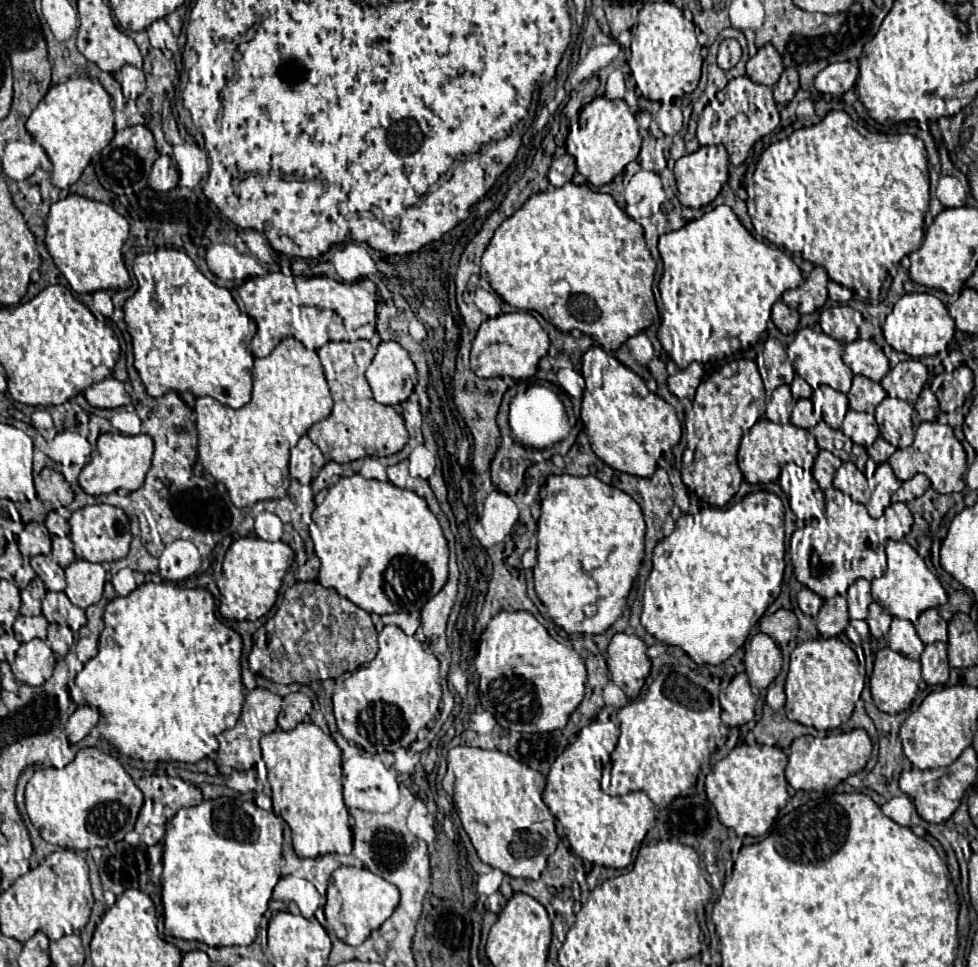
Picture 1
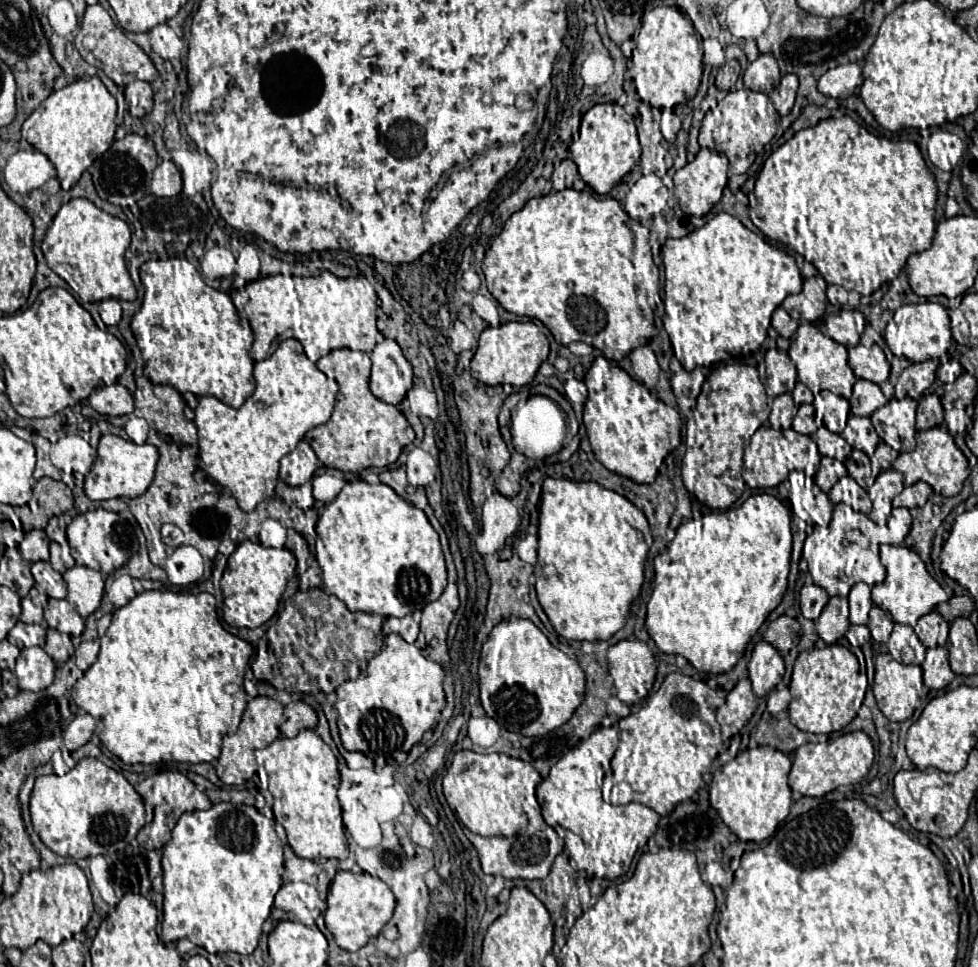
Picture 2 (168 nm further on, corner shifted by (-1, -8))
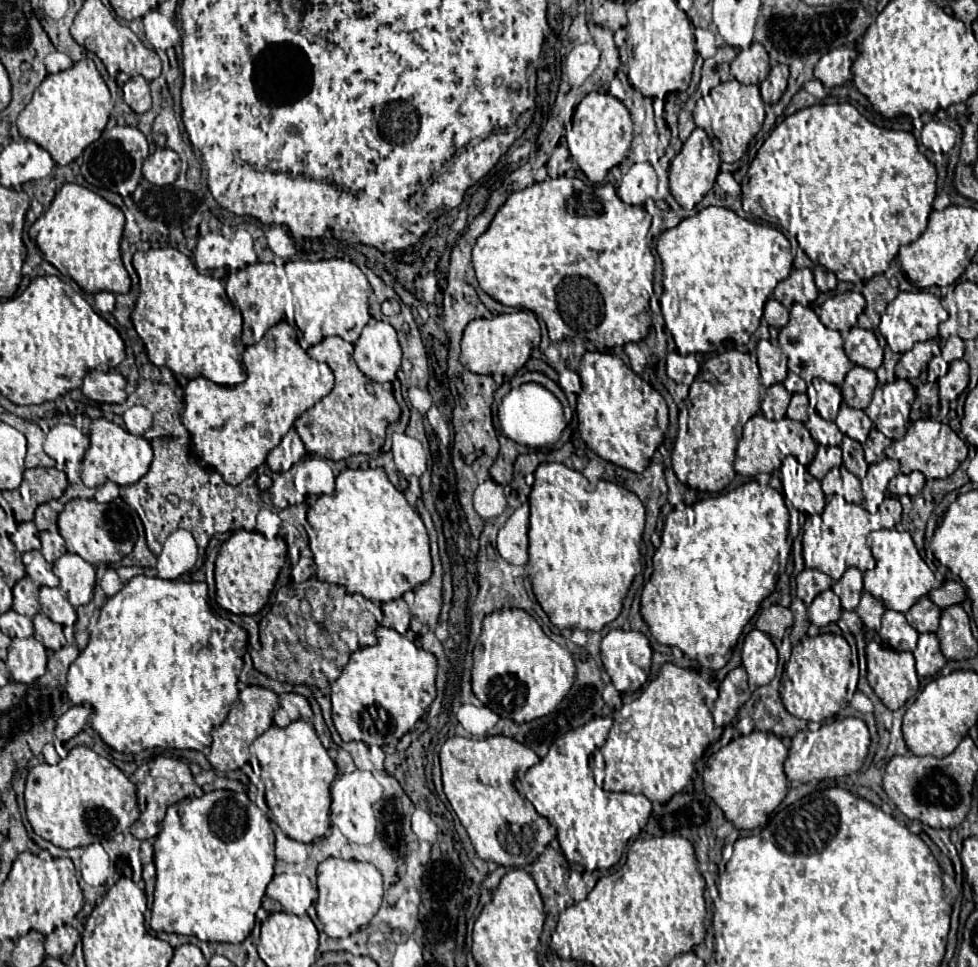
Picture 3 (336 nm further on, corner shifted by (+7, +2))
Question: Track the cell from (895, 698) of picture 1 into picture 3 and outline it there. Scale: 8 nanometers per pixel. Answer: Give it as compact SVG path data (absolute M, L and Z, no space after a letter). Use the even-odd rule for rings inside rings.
M875 641L867 645L867 679L891 711L903 707L905 701L919 691L913 653L895 651Z

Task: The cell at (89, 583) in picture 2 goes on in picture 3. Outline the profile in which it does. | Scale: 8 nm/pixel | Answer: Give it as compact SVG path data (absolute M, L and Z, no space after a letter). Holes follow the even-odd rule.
M65 553L53 563L53 573L61 581L61 589L67 593L73 607L87 605L93 599L95 567L85 559Z

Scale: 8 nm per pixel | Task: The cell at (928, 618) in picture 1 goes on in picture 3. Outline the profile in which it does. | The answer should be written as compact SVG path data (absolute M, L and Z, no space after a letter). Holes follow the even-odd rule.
M921 597L921 601L907 611L907 621L919 633L935 633L939 627L939 617L941 609L937 609L929 597Z

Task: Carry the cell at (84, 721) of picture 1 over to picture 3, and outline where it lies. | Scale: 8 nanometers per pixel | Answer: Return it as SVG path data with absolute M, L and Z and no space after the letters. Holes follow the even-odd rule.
M71 707L56 721L55 735L57 735L57 739L59 741L73 739L83 729L83 725L87 723L87 717L89 717L87 707Z

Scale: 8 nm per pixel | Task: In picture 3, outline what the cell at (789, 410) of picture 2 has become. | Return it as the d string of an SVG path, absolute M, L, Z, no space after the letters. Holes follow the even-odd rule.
M773 385L767 389L767 395L761 403L761 411L767 419L771 421L777 421L777 419L783 419L785 417L785 411L789 407L789 399L791 395L787 393L787 389L783 385Z

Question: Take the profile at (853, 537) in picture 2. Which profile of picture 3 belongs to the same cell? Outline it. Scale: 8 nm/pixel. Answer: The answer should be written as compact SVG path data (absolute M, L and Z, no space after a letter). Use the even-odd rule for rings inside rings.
M833 495L825 505L823 515L809 515L802 528L805 567L817 569L835 581L849 567L857 567L859 571L873 569L875 559L867 545L867 535L878 529L893 529L901 521L901 511L903 509L901 509L901 503L897 497L884 497L881 505L877 507L877 511L875 509L869 511L857 503L847 503L843 497Z

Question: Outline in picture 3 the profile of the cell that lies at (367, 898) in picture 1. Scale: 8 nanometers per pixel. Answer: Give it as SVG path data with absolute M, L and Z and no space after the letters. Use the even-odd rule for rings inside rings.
M333 857L325 859L317 869L317 887L317 917L329 937L349 937L373 919L383 901L383 879L377 867L373 867L371 863L345 861Z

